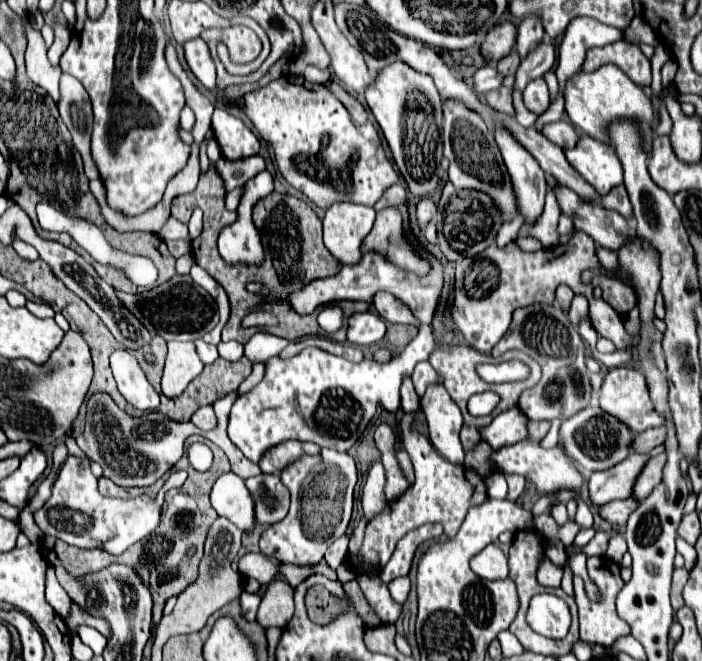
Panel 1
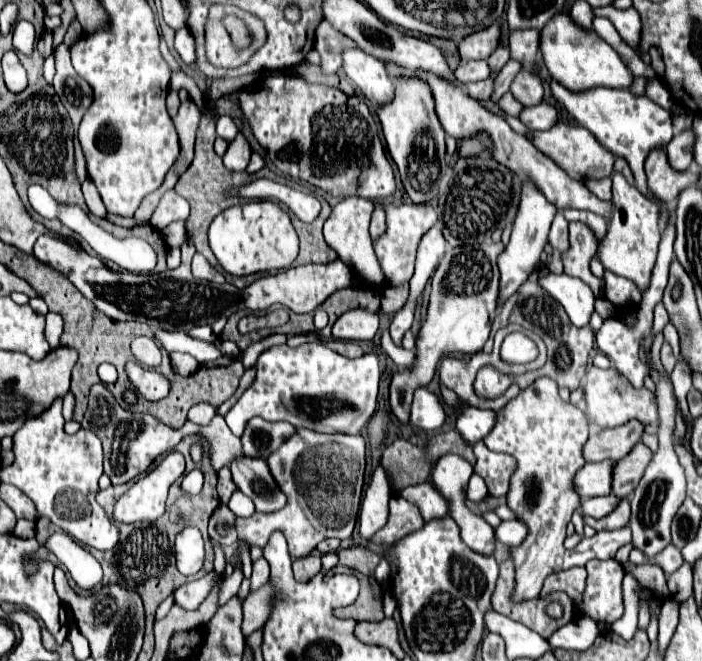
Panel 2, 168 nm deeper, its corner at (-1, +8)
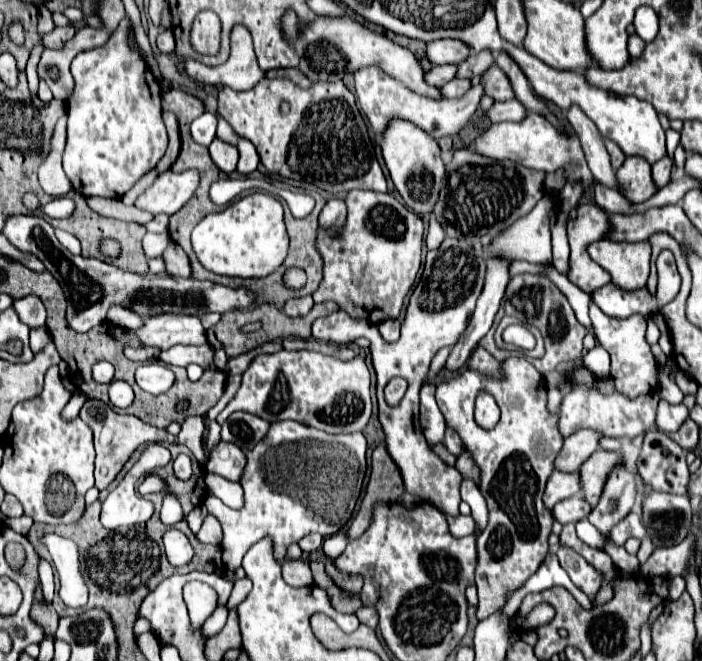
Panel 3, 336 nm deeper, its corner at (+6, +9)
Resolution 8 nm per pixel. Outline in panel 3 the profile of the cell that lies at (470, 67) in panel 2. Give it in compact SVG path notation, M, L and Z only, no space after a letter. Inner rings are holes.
M455 64L433 66L433 68L427 72L429 84L431 84L431 86L437 86L437 88L443 88L443 86L445 86L447 82L451 82L455 76L457 76L457 66L455 66Z

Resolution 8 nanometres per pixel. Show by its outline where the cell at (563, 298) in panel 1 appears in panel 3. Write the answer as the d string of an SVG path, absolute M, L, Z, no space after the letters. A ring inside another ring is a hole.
M543 196L537 206L515 224L511 224L501 236L497 236L491 246L485 250L485 256L503 256L509 260L527 260L533 264L551 264L551 232L549 232L549 216L555 210L555 200L551 196Z

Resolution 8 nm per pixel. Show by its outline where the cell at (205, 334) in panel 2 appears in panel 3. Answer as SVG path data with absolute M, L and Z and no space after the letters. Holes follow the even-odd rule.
M161 314L161 318L145 318L143 328L135 330L143 344L167 350L175 344L205 344L205 328L197 316Z

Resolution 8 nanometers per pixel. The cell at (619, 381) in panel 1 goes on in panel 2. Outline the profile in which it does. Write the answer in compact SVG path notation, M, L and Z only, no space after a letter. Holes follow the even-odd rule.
M592 367L586 373L586 381L584 381L582 389L584 389L584 401L586 401L584 411L586 411L590 425L598 425L600 429L606 429L606 427L624 425L630 419L636 419L644 425L652 425L658 421L656 395L652 391L648 391L646 387L634 389L630 385L630 381L624 379L624 375L620 375L620 371L616 371L616 367L610 367L610 369Z

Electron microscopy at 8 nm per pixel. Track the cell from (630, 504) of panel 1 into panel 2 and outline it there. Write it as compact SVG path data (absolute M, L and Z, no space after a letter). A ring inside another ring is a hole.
M606 495L606 497L592 497L592 499L584 499L580 503L580 513L582 517L594 517L594 519L600 519L604 515L608 515L610 511L616 509L618 505L618 497L614 495Z

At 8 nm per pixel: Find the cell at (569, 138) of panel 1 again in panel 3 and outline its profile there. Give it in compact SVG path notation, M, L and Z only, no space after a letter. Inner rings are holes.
M519 100L495 102L493 108L487 112L489 122L521 122L527 116L527 108Z

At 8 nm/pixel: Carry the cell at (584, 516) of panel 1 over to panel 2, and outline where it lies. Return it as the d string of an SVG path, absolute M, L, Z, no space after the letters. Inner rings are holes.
M538 377L530 387L522 389L518 397L506 403L504 409L496 411L496 425L492 433L482 439L490 451L508 453L516 459L516 469L506 493L506 505L514 511L516 519L528 527L526 539L516 547L508 547L508 555L514 561L516 587L512 591L512 599L516 599L516 603L538 597L542 583L550 573L558 573L574 565L586 565L590 559L614 559L616 551L632 541L630 527L622 527L584 537L570 551L562 545L572 511L580 507L580 497L570 489L570 477L574 477L576 467L586 463L582 457L586 439L588 421L584 411L562 401L556 383L548 377Z

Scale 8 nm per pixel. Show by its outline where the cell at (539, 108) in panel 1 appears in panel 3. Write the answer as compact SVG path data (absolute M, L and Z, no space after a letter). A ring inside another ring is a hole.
M491 66L485 74L483 74L483 84L485 84L485 94L495 98L497 102L505 102L515 98L515 92L511 88L509 78L503 74L503 70L499 66Z

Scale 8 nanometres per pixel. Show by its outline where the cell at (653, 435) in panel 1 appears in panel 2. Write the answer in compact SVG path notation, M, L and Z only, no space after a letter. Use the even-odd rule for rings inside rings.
M628 421L616 429L602 429L598 433L590 433L588 443L584 445L586 461L618 461L640 441L644 433L644 425L638 421Z

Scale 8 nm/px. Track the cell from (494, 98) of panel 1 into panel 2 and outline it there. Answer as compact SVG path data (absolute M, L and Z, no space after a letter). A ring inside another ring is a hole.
M484 79L484 81L476 81L476 83L468 83L464 85L468 95L472 95L474 99L480 99L480 101L488 101L490 95L492 95L492 85L494 85L494 79Z

